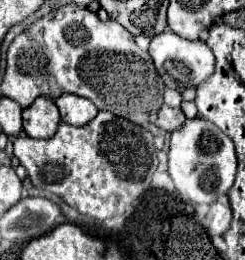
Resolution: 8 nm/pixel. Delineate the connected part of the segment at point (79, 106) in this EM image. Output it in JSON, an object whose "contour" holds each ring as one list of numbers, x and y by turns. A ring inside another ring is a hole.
{"contour":[[63,94,55,100,55,104,61,112,61,120,73,126,89,124,99,112,91,100,75,96,75,94]]}

